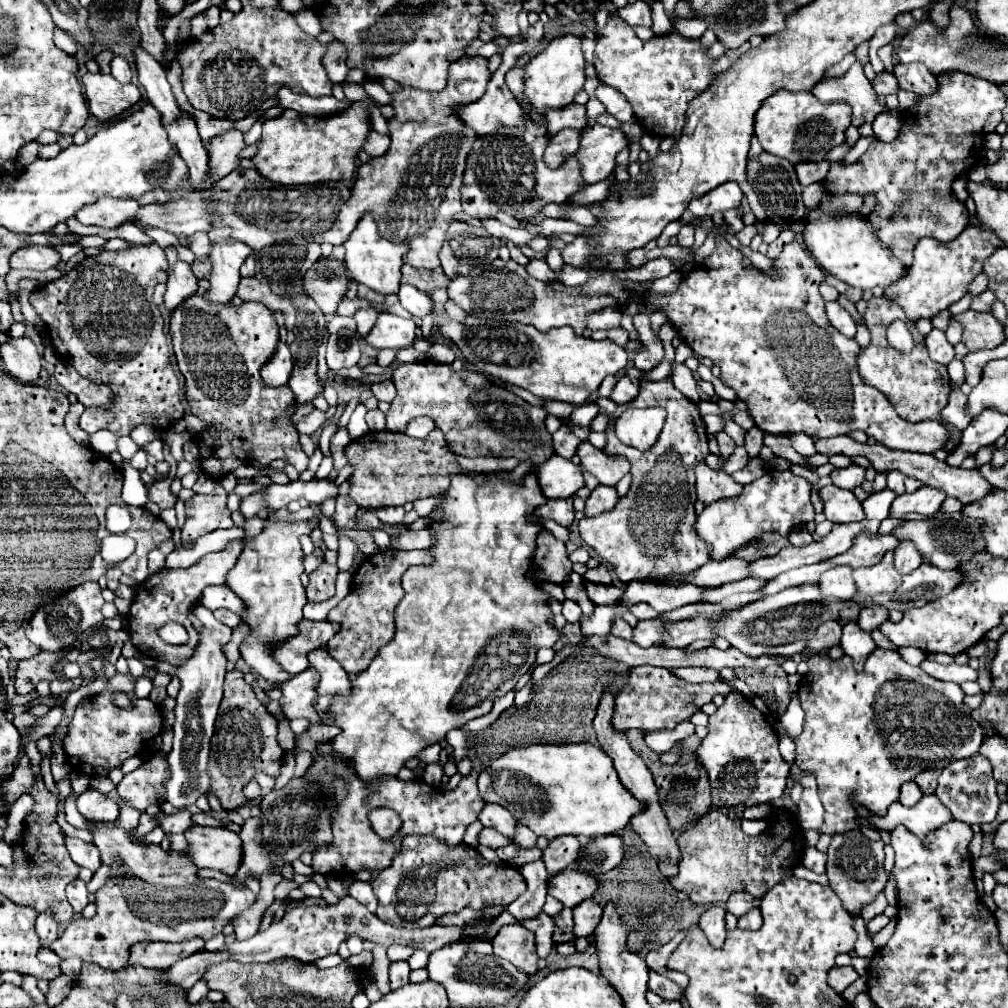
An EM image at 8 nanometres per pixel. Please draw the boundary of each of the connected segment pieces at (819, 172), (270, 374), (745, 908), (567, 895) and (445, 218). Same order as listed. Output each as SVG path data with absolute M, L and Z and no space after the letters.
M828 160L816 162L816 164L796 164L796 176L802 186L808 186L812 182L822 182L830 164Z
M280 342L276 348L276 354L272 354L272 358L260 370L262 382L270 388L284 386L288 382L290 372L292 372L292 356L290 356L288 346L284 342Z
M736 892L736 894L732 894L730 900L726 902L726 910L740 918L740 916L748 914L748 912L754 908L752 902L754 902L754 898L752 898L750 892Z
M564 870L548 880L548 894L560 900L564 906L574 908L586 898L592 898L596 890L596 878L588 872L578 870Z
M462 56L450 64L448 86L442 92L424 92L408 86L400 86L400 90L392 92L390 106L394 108L394 118L388 120L388 152L358 168L352 196L340 210L336 228L320 236L312 236L312 240L318 244L344 244L364 212L372 212L380 234L386 240L408 246L404 256L406 264L422 270L438 268L438 254L446 230L454 222L454 214L462 212L462 174L466 170L466 158L472 144L478 138L478 134L456 116L454 108L480 100L486 94L490 78L492 72L488 70L486 58Z

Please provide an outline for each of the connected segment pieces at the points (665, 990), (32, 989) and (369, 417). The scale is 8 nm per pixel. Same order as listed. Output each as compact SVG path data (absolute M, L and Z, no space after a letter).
M650 972L650 982L648 988L658 994L664 1000L680 1000L682 998L682 990L678 984L674 984L672 980L668 980L666 976L660 976L656 972Z
M30 975L23 976L21 987L36 1003L45 1002L45 995L38 988L38 980Z
M376 408L376 410L368 410L368 414L366 414L366 422L368 422L368 428L370 430L386 430L386 418L384 418L384 414Z

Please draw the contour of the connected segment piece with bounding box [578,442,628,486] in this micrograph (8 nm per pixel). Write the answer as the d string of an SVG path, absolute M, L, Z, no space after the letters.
M582 442L578 446L578 458L582 468L592 472L604 486L614 486L622 476L628 474L628 460L608 458L602 450L594 448L590 442Z

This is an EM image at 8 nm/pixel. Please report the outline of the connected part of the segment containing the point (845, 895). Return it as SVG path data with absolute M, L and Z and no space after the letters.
M848 830L840 836L832 838L828 848L828 864L826 876L830 880L832 890L840 896L844 908L850 914L860 914L866 904L874 902L876 896L886 886L886 870L884 870L884 842L872 842L862 836L860 830Z

